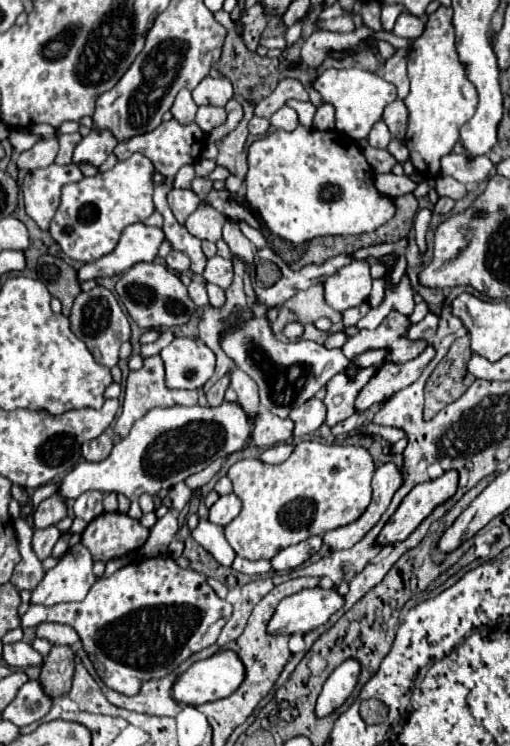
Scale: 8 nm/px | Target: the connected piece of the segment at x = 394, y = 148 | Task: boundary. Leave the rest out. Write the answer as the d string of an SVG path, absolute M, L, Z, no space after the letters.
M391 139L391 143L389 143L389 147L387 147L387 151L397 159L397 161L405 161L407 157L409 157L409 151L407 151L407 147L399 141L399 139Z

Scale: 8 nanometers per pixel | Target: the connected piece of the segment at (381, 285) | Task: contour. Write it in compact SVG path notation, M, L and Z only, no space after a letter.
M377 279L377 281L373 281L373 291L371 291L367 301L371 307L377 307L383 301L383 297L385 297L385 281Z

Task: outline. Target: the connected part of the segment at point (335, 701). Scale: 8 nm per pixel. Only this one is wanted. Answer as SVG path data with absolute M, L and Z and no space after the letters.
M357 659L343 661L331 673L331 677L325 681L323 691L321 691L319 699L317 699L315 715L317 717L327 717L339 705L343 705L345 699L353 693L355 685L357 685L357 679L359 679L359 673L361 673L361 663Z

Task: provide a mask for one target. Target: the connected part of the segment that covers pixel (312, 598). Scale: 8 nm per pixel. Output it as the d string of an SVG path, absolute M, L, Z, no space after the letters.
M303 589L285 597L271 621L267 623L269 635L309 633L329 621L329 617L343 607L343 597L335 589Z

